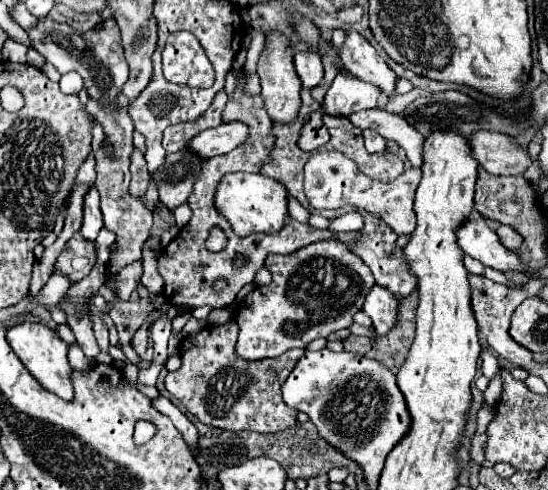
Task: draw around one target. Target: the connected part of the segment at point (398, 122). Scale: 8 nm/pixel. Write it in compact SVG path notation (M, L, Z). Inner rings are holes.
M364 109L360 113L354 113L350 121L360 129L374 129L384 139L396 141L400 147L404 147L406 157L412 161L414 167L422 165L422 137L414 127L410 127L400 115L388 113L384 109Z

